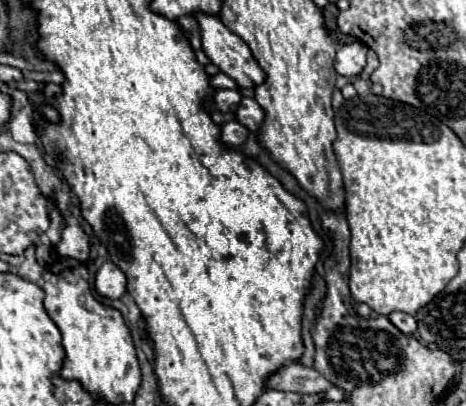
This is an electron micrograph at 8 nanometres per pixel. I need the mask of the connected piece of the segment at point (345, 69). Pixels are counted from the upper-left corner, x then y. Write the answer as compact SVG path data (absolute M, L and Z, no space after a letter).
M359 41L351 45L343 45L341 49L337 49L335 71L343 77L357 77L365 67L365 53L367 53L367 47Z

